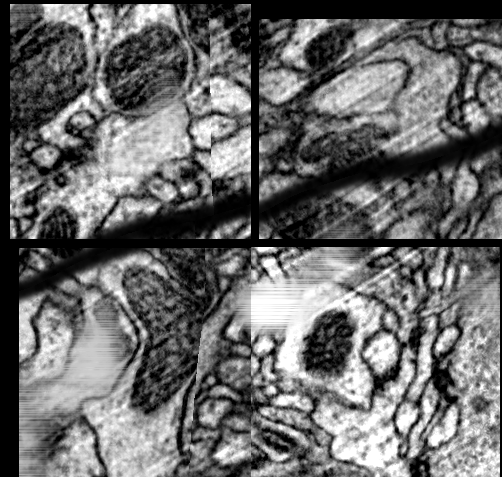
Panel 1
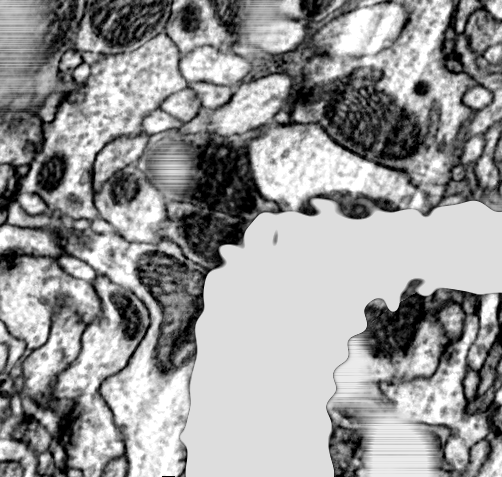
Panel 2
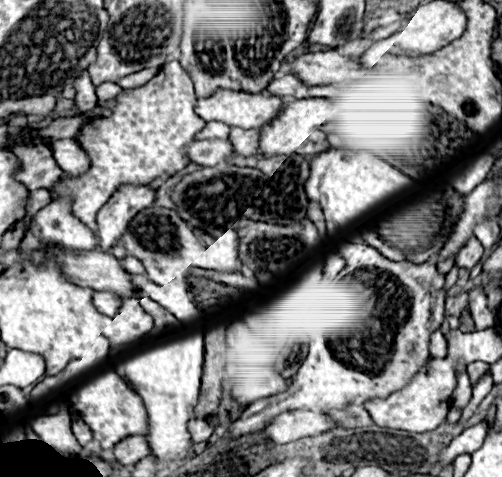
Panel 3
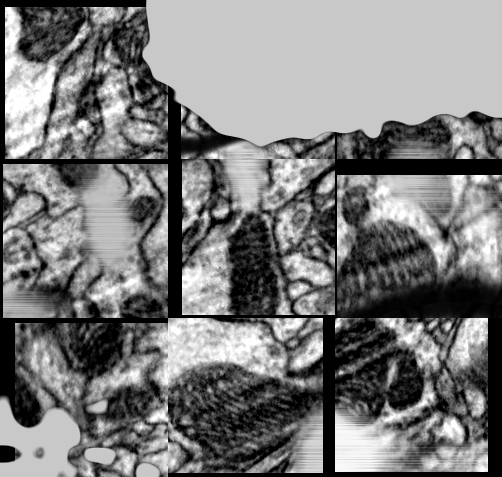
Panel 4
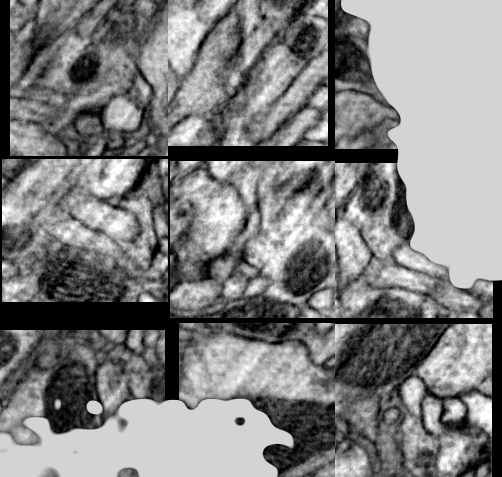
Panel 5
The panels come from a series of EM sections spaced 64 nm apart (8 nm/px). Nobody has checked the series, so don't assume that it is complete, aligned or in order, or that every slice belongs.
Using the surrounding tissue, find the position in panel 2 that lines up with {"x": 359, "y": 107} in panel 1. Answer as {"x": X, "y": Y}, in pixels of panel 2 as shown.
{"x": 350, "y": 51}

